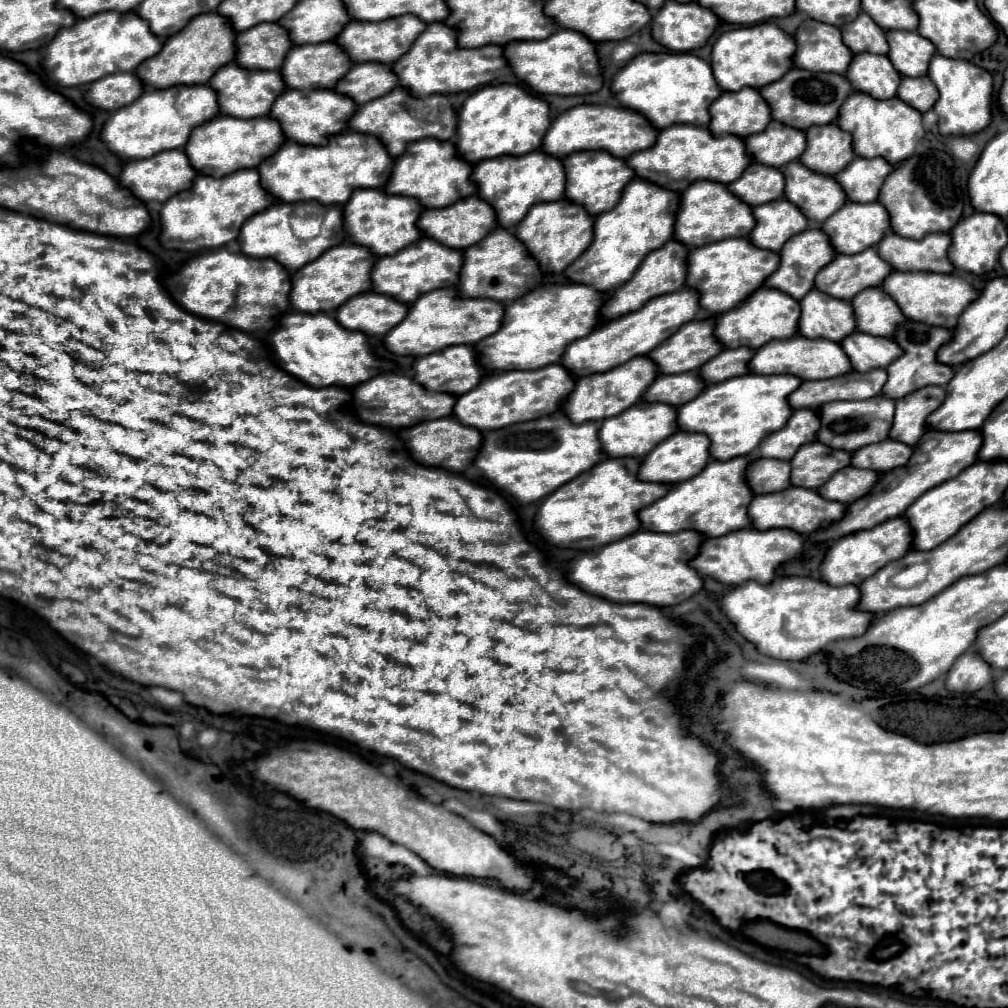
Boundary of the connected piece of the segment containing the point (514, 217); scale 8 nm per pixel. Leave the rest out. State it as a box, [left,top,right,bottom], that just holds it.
[473,151,565,229]

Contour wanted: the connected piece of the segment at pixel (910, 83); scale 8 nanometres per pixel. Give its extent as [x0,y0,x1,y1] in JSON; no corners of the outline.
[897,77,937,113]

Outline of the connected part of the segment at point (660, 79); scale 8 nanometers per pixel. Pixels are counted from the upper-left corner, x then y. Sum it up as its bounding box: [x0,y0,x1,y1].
[611,53,721,129]

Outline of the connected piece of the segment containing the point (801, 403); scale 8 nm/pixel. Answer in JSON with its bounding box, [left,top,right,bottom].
[789,369,887,409]

